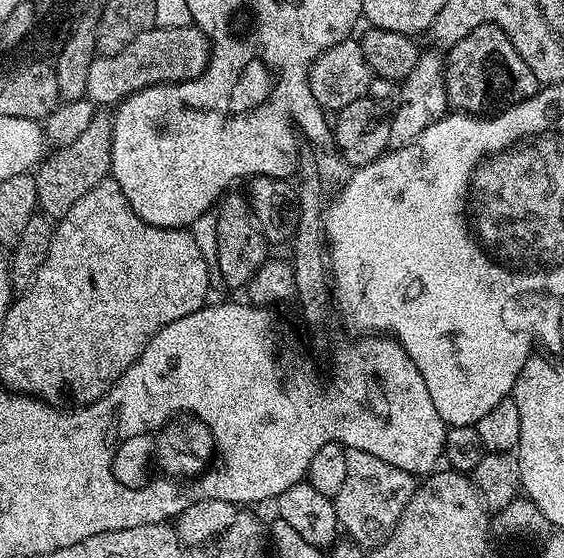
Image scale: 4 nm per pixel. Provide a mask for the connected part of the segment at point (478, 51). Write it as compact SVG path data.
M484 24L467 38L448 49L445 62L445 89L450 105L466 114L496 114L531 98L539 90L531 66L519 58L519 50L511 46L511 38L501 28Z

